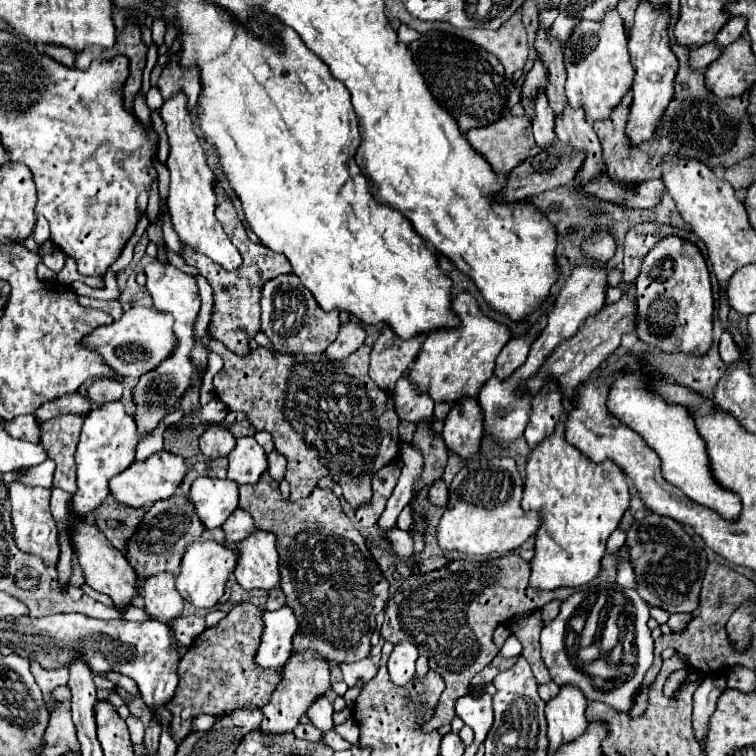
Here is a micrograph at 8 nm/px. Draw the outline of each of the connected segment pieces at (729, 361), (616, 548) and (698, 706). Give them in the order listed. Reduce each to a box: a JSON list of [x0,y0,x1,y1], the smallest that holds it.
[[719,331,739,365],[607,531,625,553],[693,677,727,741]]

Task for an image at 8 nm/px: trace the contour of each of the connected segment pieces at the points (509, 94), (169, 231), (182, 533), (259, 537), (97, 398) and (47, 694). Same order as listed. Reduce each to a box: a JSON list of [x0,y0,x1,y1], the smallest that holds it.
[[409,29,521,133],[163,215,183,255],[127,495,201,581],[235,531,279,589],[87,379,123,407],[30,659,69,703]]

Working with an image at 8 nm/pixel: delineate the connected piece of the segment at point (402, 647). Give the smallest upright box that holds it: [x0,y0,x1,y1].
[389,641,417,685]

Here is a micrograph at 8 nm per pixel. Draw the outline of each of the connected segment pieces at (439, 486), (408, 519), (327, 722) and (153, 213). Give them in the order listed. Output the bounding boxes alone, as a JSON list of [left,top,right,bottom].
[[429,479,447,507],[397,504,413,531],[307,695,333,735],[147,180,159,225]]

